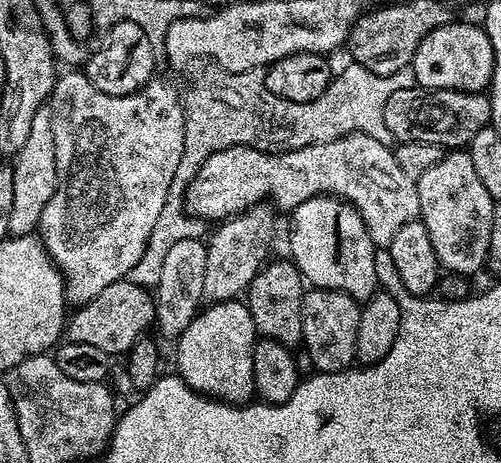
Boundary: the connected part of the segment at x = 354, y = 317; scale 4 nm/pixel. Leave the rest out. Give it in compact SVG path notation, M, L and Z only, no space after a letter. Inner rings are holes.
M306 288L303 311L303 352L311 355L319 373L338 373L357 361L362 306L351 295L334 289Z

